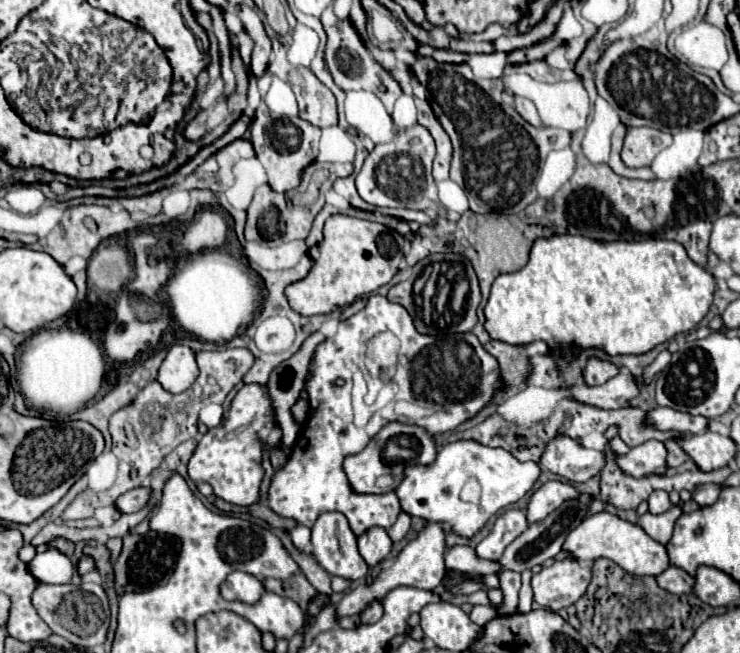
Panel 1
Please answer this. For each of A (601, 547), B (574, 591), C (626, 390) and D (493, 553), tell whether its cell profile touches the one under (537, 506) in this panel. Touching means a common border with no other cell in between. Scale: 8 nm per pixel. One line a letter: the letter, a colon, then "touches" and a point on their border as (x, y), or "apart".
A: apart
B: apart
C: apart
D: touches (525, 517)

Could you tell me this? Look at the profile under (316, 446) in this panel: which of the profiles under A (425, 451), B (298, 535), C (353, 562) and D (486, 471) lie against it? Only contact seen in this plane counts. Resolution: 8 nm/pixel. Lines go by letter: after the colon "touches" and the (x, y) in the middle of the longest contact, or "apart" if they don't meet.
A: touches (365, 446)
B: touches (304, 525)
C: touches (339, 512)
D: touches (398, 499)

